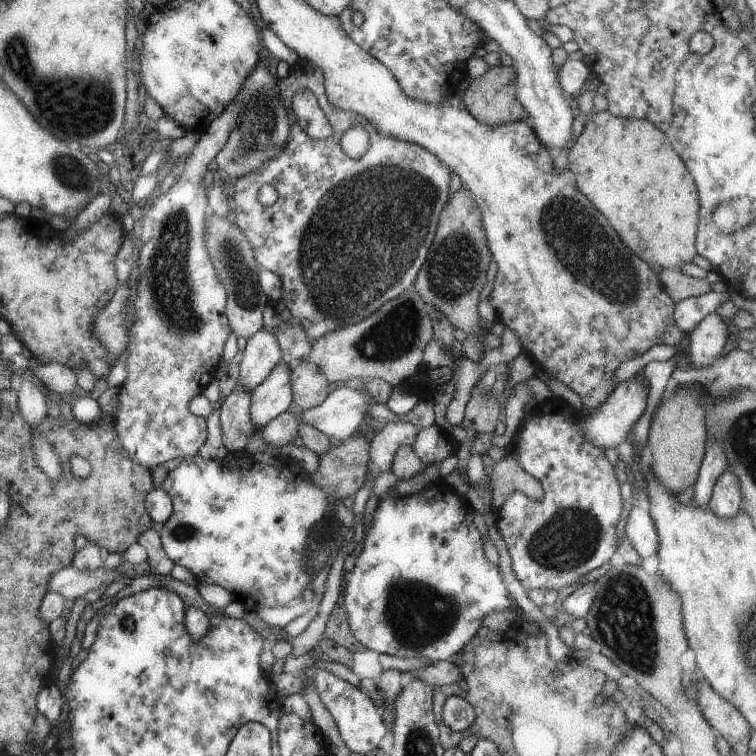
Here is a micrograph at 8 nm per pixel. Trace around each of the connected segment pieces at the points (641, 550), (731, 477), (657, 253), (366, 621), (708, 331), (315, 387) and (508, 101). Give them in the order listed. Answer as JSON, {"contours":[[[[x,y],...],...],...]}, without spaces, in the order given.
{"contours":[[[[635,504],[626,518],[624,532],[643,559],[657,554],[659,536],[648,511]]],[[[732,470],[724,472],[716,480],[709,508],[718,518],[734,518],[742,509],[740,480]]],[[[608,110],[590,113],[588,116],[588,122],[586,122],[582,133],[578,136],[575,144],[571,146],[570,152],[567,155],[569,170],[576,176],[577,189],[584,194],[586,198],[589,198],[592,204],[608,218],[608,222],[610,222],[612,228],[620,234],[620,238],[624,240],[624,244],[626,244],[638,258],[647,262],[651,267],[656,264],[656,266],[662,266],[664,269],[674,269],[679,268],[681,265],[692,263],[694,256],[697,255],[697,224],[700,220],[698,214],[698,210],[700,210],[700,204],[698,204],[698,190],[696,190],[696,184],[694,184],[694,178],[692,178],[690,170],[686,168],[686,164],[682,162],[682,158],[680,158],[678,153],[672,148],[672,144],[670,144],[670,140],[668,140],[666,134],[649,120],[614,116],[614,114],[610,114]]],[[[432,483],[424,489],[411,495],[383,494],[378,502],[371,523],[366,527],[366,536],[364,536],[364,547],[355,561],[355,568],[352,569],[346,577],[344,588],[344,604],[349,614],[348,622],[352,634],[356,640],[372,648],[379,653],[392,654],[392,656],[401,656],[402,658],[425,659],[427,662],[447,660],[452,655],[457,655],[467,642],[472,640],[478,628],[482,624],[482,618],[492,612],[504,612],[504,610],[518,609],[515,599],[511,597],[506,589],[506,584],[498,571],[498,566],[488,561],[484,555],[484,539],[476,528],[473,521],[473,514],[460,494],[452,492],[444,493],[441,483]]],[[[711,312],[694,328],[689,338],[688,356],[692,366],[708,368],[720,358],[729,336],[726,323],[720,314]]],[[[303,359],[292,365],[290,384],[292,384],[293,406],[310,410],[320,406],[328,398],[328,378],[312,362]]],[[[502,64],[490,67],[483,76],[473,78],[468,86],[468,92],[464,92],[461,96],[464,106],[468,108],[468,112],[477,118],[480,122],[487,125],[499,125],[502,123],[522,121],[528,118],[528,112],[518,98],[516,98],[516,83],[518,74],[516,69],[507,67]]]]}

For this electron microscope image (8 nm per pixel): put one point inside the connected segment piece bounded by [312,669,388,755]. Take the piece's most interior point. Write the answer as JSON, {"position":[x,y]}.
{"position":[359,720]}

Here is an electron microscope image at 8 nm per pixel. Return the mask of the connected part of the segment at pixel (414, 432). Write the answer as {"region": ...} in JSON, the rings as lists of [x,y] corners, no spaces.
{"region":[[[388,421],[370,443],[369,482],[386,472],[393,463],[396,450],[402,445],[413,445],[419,432],[411,422]]]}

